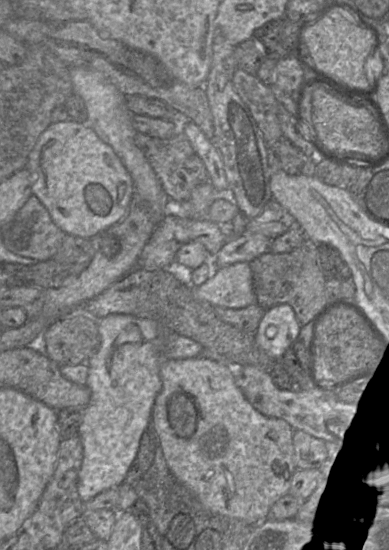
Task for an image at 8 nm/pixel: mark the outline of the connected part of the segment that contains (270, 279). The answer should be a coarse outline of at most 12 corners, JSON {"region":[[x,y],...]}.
{"region":[[319,245],[268,251],[249,263],[256,302],[287,304],[300,325],[327,300]]}

